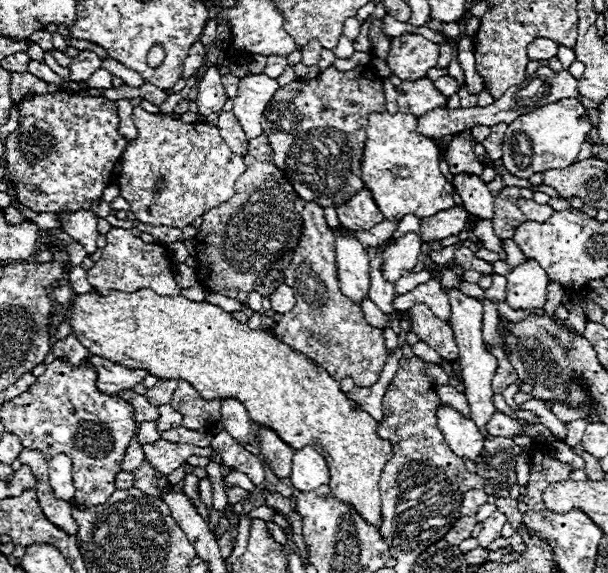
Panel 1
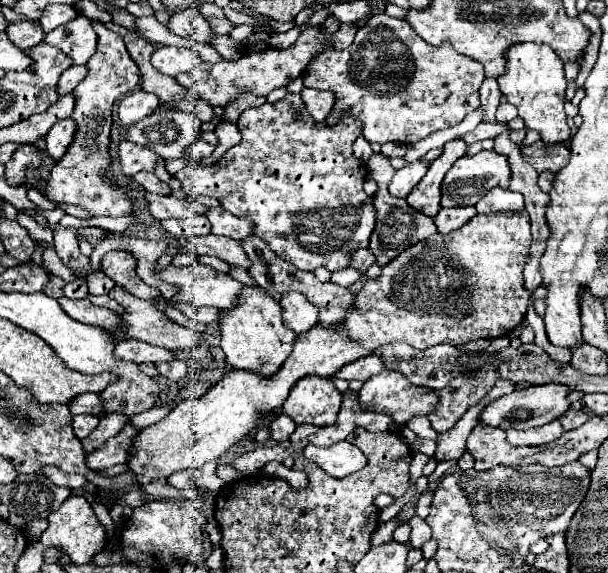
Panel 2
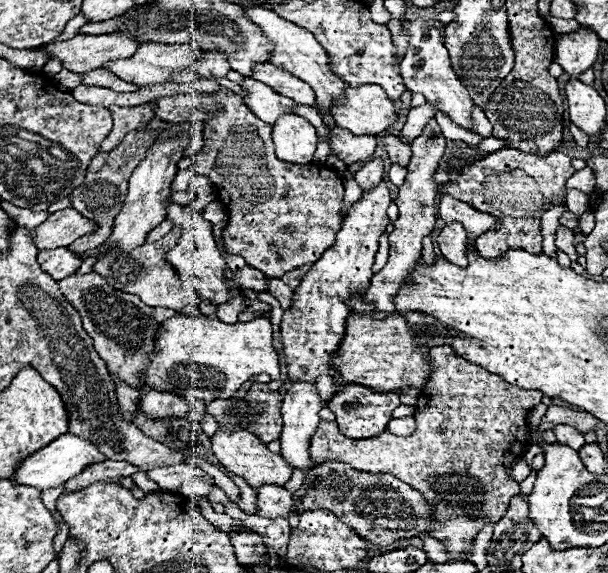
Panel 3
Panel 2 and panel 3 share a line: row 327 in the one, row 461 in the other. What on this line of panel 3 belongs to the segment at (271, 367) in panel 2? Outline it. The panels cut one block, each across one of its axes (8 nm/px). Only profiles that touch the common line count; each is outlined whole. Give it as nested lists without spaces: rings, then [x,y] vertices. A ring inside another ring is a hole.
[[[218,428],[216,434],[210,438],[210,444],[212,444],[212,452],[218,458],[218,462],[224,464],[230,472],[244,476],[252,488],[262,486],[264,482],[284,486],[284,482],[292,474],[292,466],[288,466],[288,462],[284,462],[284,458],[280,454],[270,452],[266,448],[266,444],[260,442],[260,438],[254,432],[248,432],[248,430],[232,430],[230,432],[226,428]]]

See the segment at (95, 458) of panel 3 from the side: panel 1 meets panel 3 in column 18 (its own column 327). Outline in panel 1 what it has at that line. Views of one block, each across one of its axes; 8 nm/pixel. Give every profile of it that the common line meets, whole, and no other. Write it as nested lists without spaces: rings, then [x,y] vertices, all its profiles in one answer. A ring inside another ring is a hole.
[[[304,446],[294,452],[290,484],[296,490],[310,492],[328,482],[330,482],[330,470],[320,452],[316,452],[312,446]]]

